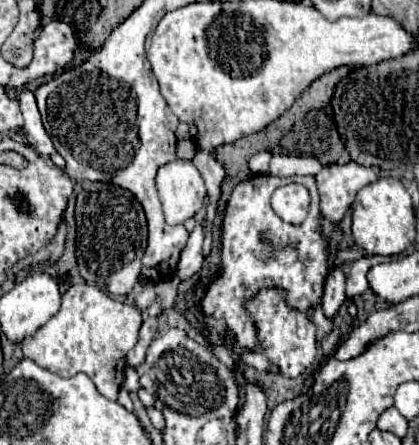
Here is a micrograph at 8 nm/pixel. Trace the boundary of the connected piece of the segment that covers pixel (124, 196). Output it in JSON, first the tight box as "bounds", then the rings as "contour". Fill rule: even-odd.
{"bounds":[75,182,147,296],"contour":[[[89,182],[89,186],[77,194],[75,206],[77,220],[77,264],[87,284],[113,296],[127,296],[139,280],[141,258],[147,248],[147,220],[139,200],[125,188],[107,182]]]}

